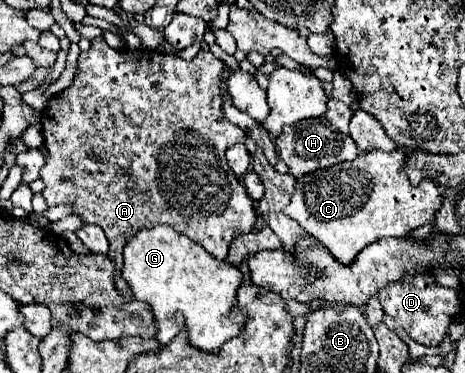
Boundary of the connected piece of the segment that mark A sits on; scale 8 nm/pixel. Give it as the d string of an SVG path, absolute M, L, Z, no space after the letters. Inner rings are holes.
M102 37L92 39L92 45L86 53L78 55L78 75L74 75L74 81L70 87L66 87L62 93L54 95L52 99L48 99L44 111L42 111L42 135L44 135L44 145L48 149L48 157L46 157L46 165L40 171L40 179L44 181L44 199L48 205L72 205L72 213L78 215L84 223L96 223L104 229L108 241L110 241L110 251L108 257L114 263L114 285L116 289L122 293L126 303L132 303L134 297L130 293L130 287L126 285L126 281L122 279L122 249L124 245L134 237L134 233L138 233L140 229L150 229L154 225L170 225L176 233L186 235L190 241L198 243L200 247L204 247L210 255L214 255L216 259L224 259L230 243L234 237L242 235L242 233L252 233L256 229L256 209L254 209L254 201L250 201L250 195L246 193L246 189L242 187L242 183L238 181L238 177L234 175L234 171L228 167L228 161L224 157L226 149L232 147L234 143L244 141L244 131L238 129L236 125L232 125L222 111L222 73L224 73L224 61L216 59L210 51L198 51L202 55L196 55L190 61L184 61L176 55L164 55L160 51L152 51L152 49L112 49L106 45L106 41Z

